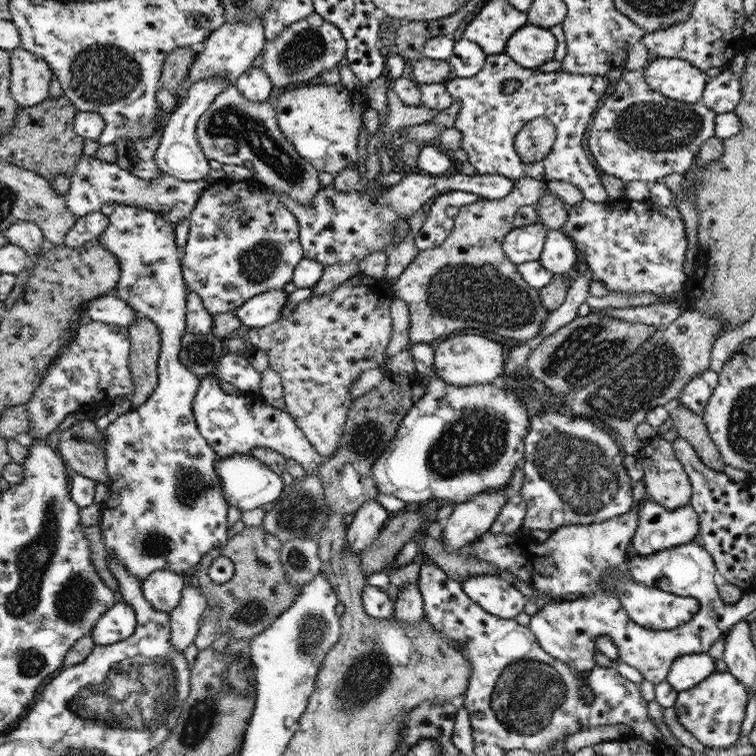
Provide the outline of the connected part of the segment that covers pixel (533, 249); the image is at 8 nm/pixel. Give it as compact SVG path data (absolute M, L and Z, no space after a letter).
M541 222L514 227L503 238L504 254L516 265L539 260L548 233Z

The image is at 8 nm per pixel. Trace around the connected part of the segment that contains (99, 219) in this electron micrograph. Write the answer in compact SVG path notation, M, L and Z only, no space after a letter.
M92 211L90 214L78 217L74 226L65 237L65 245L70 248L79 248L102 236L110 225L110 219L101 211Z

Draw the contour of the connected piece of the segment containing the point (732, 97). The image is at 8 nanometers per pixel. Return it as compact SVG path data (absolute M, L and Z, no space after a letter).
M726 67L722 74L707 81L700 102L703 108L708 108L716 114L724 114L732 112L741 98L741 80Z

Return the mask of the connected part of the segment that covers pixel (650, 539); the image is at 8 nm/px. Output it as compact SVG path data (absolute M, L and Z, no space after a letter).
M646 498L637 504L635 509L640 520L638 520L638 528L636 528L631 544L637 555L648 556L691 541L696 542L698 539L700 534L698 514L694 512L690 503L672 510L665 509L664 506L653 502L652 499Z

